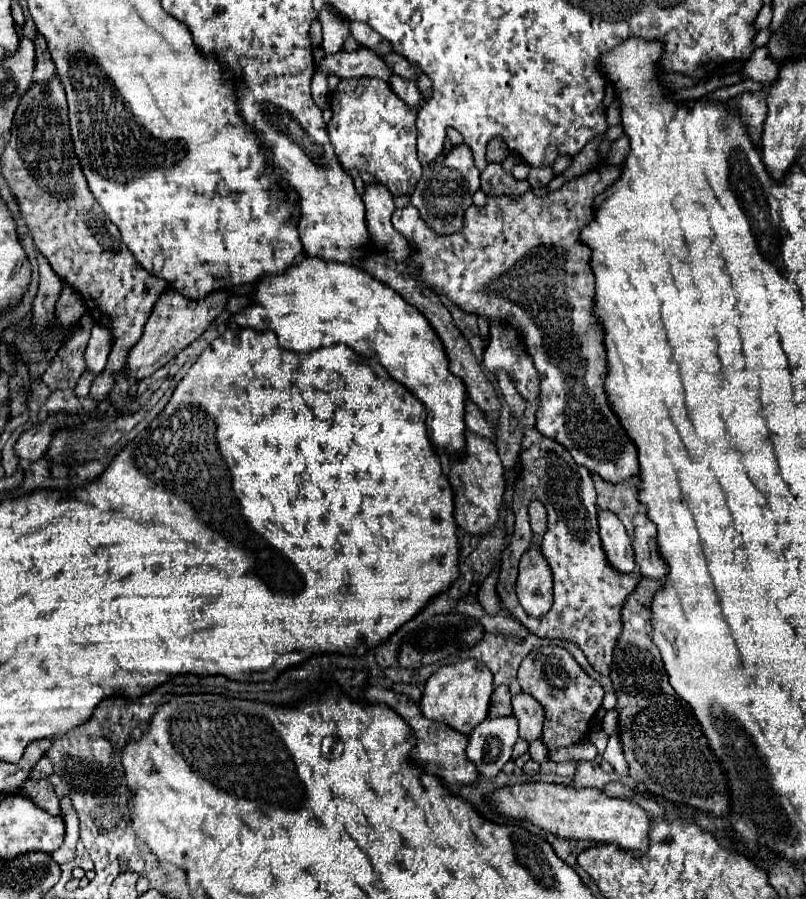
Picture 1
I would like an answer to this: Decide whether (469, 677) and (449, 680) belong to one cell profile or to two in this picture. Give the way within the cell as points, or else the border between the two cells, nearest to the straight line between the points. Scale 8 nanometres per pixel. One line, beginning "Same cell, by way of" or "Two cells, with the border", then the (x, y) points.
Same cell, by way of (460, 682)

